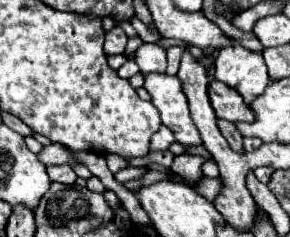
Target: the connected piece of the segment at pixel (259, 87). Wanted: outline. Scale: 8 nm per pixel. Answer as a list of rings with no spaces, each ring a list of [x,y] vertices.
[[[238,44],[222,48],[216,58],[216,80],[234,88],[246,104],[250,104],[270,82],[262,54],[250,52]]]

